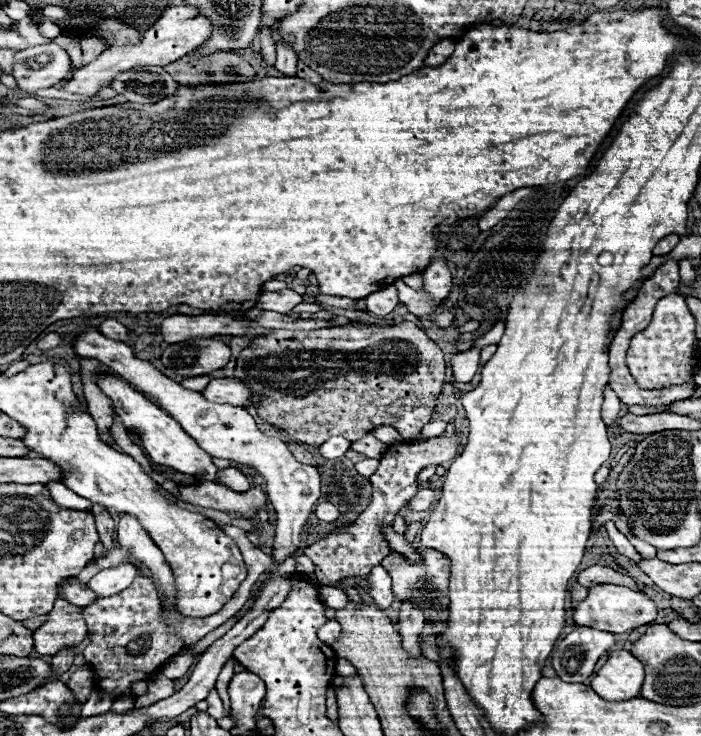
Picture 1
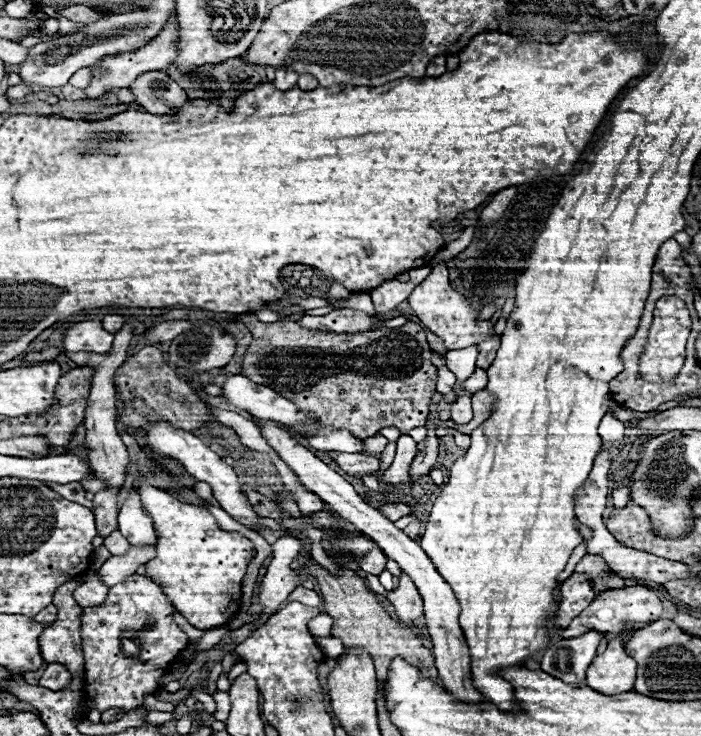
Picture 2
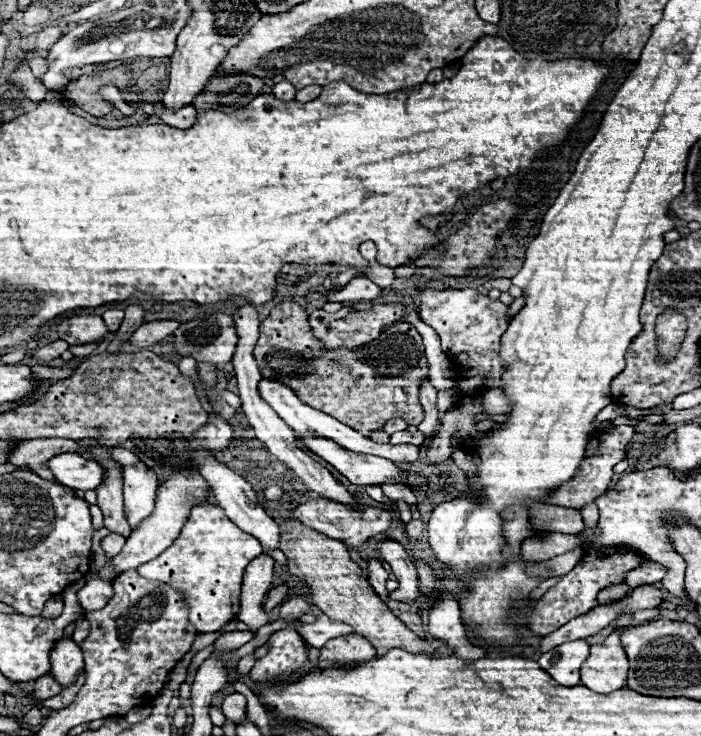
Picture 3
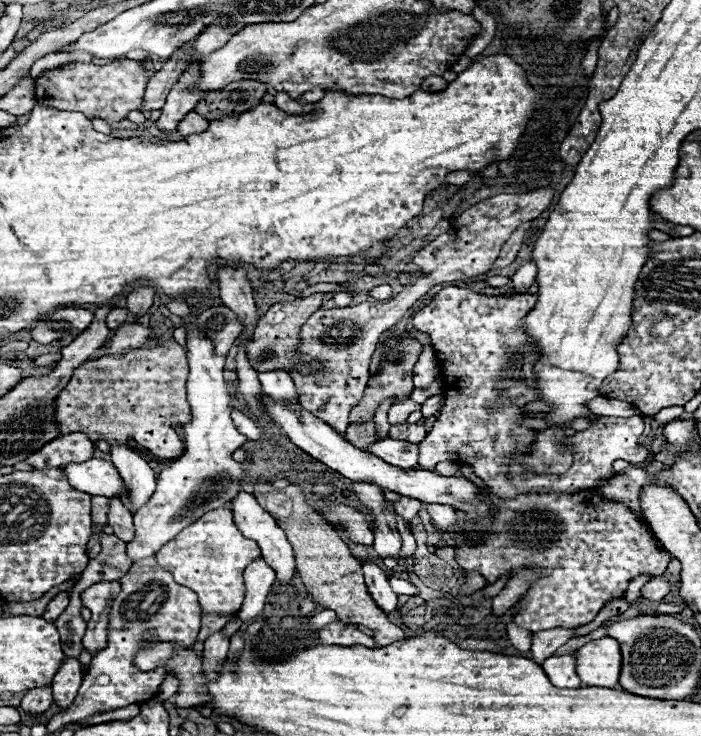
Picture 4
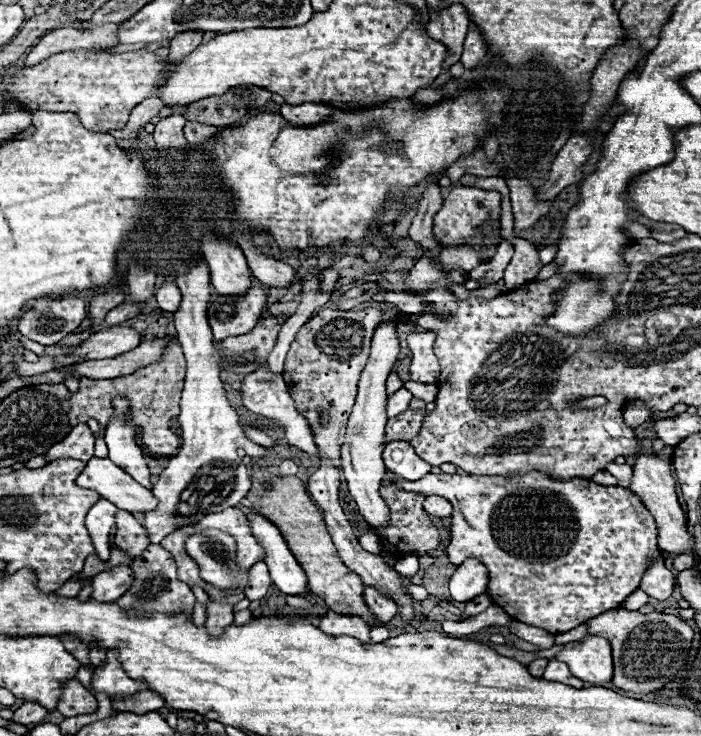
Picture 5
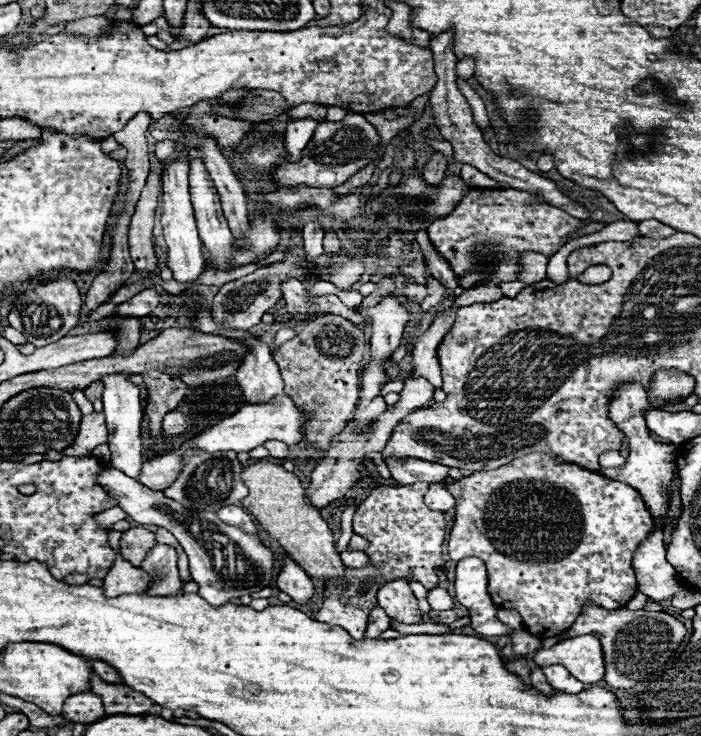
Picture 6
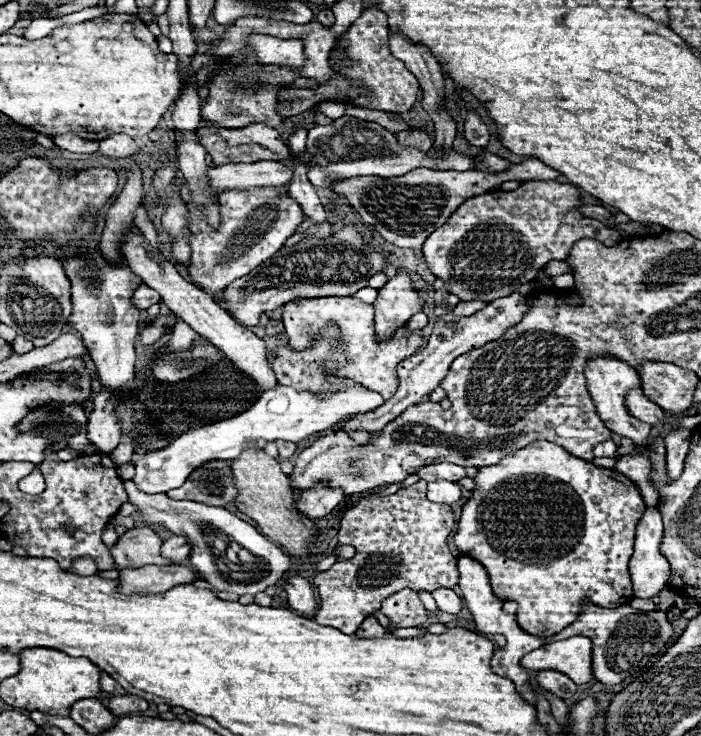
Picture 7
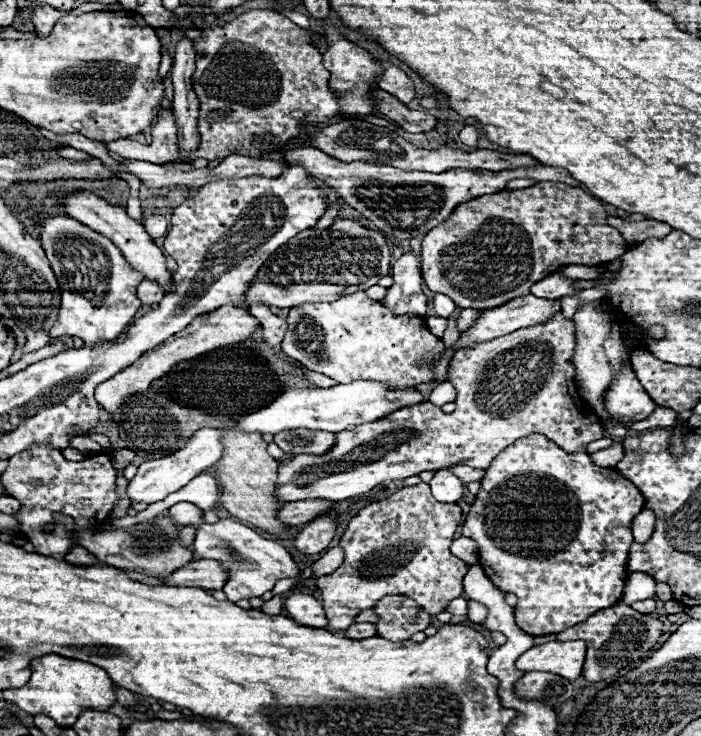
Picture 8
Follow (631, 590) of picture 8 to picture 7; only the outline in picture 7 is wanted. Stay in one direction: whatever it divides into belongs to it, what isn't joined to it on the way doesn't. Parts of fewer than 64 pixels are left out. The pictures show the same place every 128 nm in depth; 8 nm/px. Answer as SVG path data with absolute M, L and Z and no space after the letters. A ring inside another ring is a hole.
M646 508L636 528L634 554L630 558L630 574L636 598L654 598L670 586L670 564L660 554L664 526L660 508Z

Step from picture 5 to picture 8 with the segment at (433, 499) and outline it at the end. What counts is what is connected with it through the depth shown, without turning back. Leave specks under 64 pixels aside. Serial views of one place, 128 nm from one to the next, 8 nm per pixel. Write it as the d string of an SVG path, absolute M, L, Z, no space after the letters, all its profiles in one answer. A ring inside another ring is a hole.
M438 470L430 480L430 488L432 488L432 496L438 502L446 502L446 504L458 502L464 494L464 484L448 470Z

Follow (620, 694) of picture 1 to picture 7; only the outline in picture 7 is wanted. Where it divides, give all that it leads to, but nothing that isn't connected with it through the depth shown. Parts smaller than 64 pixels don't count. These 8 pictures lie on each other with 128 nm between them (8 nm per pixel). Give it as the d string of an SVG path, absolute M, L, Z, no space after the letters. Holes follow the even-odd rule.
M572 636L560 642L546 644L528 652L522 658L522 666L528 670L558 670L570 676L576 684L586 684L592 674L592 642L586 636Z

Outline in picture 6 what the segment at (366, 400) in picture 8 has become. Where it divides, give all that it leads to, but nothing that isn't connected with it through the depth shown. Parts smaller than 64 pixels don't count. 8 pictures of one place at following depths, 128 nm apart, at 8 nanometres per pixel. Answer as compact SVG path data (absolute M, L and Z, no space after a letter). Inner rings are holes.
M282 394L268 404L258 404L258 406L246 404L240 412L222 420L220 424L212 426L210 430L198 434L192 440L192 446L206 450L206 452L220 452L220 450L250 452L252 448L262 446L266 440L280 440L286 444L296 444L304 438L302 422L304 422L304 416L300 414L300 410L294 406L294 402L286 394ZM182 444L178 450L164 452L156 458L144 462L140 482L144 486L148 486L150 490L164 490L166 486L170 486L182 468L182 454L186 448L188 446Z

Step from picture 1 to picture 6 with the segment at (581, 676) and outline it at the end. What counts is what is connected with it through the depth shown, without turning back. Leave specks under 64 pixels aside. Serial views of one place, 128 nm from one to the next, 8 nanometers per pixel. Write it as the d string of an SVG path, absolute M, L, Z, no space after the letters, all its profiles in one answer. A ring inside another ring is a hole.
M560 664L546 666L544 674L546 674L548 684L554 690L560 690L560 692L566 692L566 694L578 694L578 692L584 690L584 684L580 680L572 678L572 674L568 674L568 670L564 666L560 666Z

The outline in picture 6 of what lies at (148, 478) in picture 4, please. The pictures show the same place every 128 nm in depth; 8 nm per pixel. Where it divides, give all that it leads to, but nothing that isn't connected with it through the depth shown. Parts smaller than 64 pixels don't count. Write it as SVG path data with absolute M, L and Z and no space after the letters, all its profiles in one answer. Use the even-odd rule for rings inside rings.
M110 374L104 376L104 394L102 394L102 402L104 402L104 416L108 422L108 446L112 452L112 464L122 470L124 474L128 474L130 478L140 478L140 470L142 470L142 440L140 440L140 422L142 422L142 408L140 408L140 390L128 380L130 374Z

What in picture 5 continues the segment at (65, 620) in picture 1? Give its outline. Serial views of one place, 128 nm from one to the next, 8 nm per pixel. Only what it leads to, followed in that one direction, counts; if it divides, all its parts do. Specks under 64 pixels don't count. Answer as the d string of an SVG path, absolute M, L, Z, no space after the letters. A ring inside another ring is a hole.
M70 678L62 684L62 696L56 708L58 712L64 714L64 718L70 718L80 714L92 714L96 712L98 704L96 704L96 698L76 678Z

